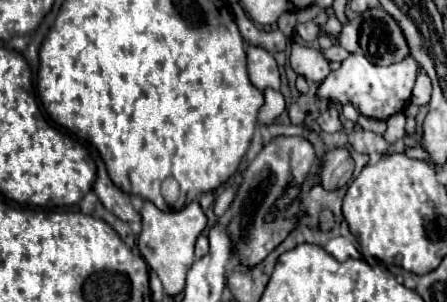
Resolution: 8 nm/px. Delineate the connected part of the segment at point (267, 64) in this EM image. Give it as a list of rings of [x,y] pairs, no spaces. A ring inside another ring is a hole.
[[[247,45],[247,69],[249,69],[249,79],[257,89],[279,89],[281,79],[279,79],[279,69],[271,53],[267,53],[263,47],[257,45]]]

